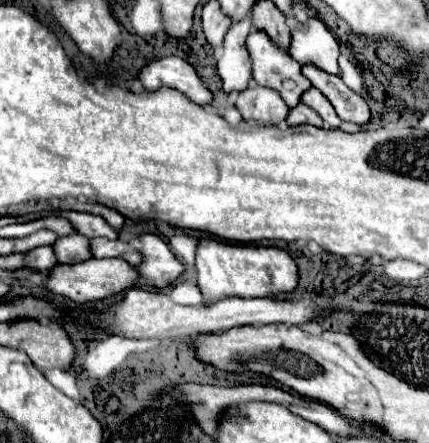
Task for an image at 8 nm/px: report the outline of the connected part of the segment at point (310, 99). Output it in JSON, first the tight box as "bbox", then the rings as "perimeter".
{"bbox":[300,87,340,129],"perimeter":[[[310,87],[306,93],[302,93],[300,101],[312,109],[316,109],[316,113],[320,113],[320,117],[328,123],[328,127],[338,129],[340,127],[340,117],[336,117],[336,111],[332,109],[332,105],[328,103],[328,99],[324,97],[324,93],[320,93],[316,87]]]}

